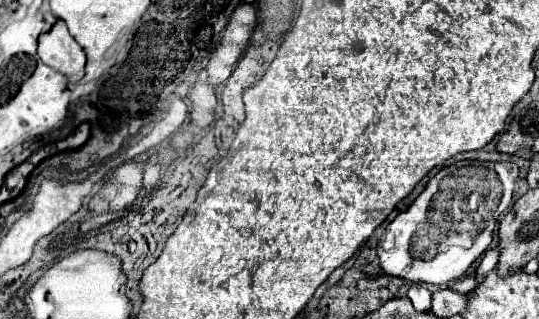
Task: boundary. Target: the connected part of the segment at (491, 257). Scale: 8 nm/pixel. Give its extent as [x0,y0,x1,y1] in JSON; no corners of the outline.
[476,247,498,287]

